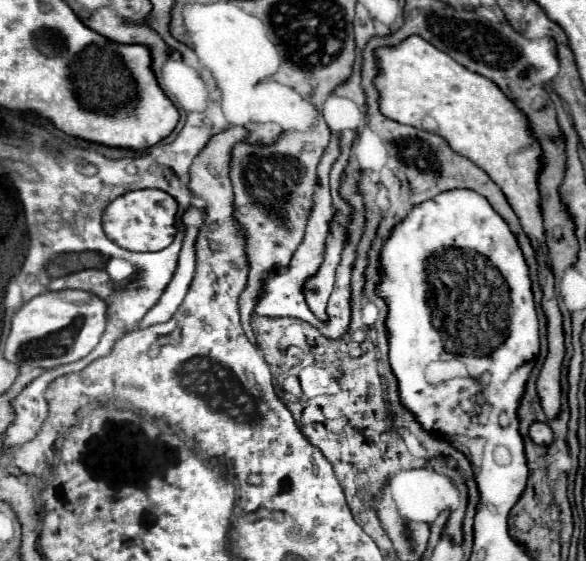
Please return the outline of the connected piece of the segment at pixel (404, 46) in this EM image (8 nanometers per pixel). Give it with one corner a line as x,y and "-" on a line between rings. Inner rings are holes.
409,36
407,40
403,40
395,48
375,50
375,58
381,64
381,72
375,78
375,86
379,88
379,94
381,94
381,112
399,124
409,124
419,130
439,134
441,138
445,138
449,142
449,146
457,154
469,158
473,164
477,164
481,170
485,170
491,176
491,180
503,190
511,208
519,216
525,234
531,238
531,244
533,244
533,248
537,252
537,260
539,260
539,282
543,288
543,310
545,310
547,322
549,322
549,328
547,328
549,354
547,354
547,360
545,360
543,370
537,380
537,392
539,392
539,400
541,400
545,416
549,420
553,420
559,416
559,410
561,410
561,366
563,366
563,358
565,358
565,336
563,336
561,310
559,310
559,304
555,298
555,286
553,286
555,278
553,278
553,270
549,268
549,248
545,244
545,226
541,220
541,196
537,192
537,176
541,176
541,144
537,144
537,138
533,136
533,132
529,132
529,120
525,120
525,112
521,112
517,108
517,104
513,100
509,100
497,88
497,84
493,80
489,80
481,74
469,72
465,66
457,64
449,54
437,50
427,40
423,40
419,36

